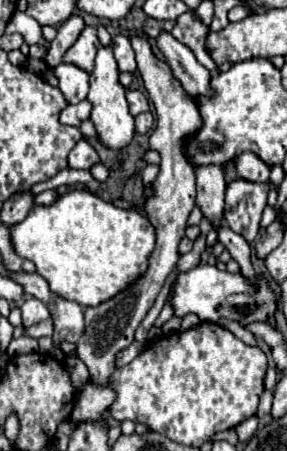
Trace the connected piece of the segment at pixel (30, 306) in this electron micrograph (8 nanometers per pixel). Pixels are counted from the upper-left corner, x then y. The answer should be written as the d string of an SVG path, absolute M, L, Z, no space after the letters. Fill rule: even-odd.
M27 297L25 303L21 305L23 311L23 325L33 325L33 323L41 323L49 317L49 309L37 301L35 297Z

